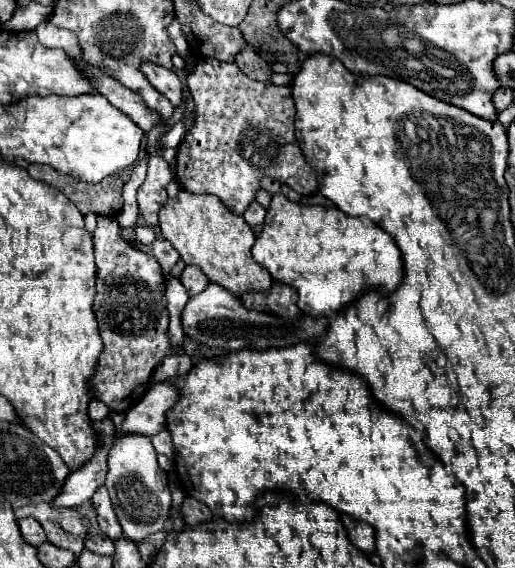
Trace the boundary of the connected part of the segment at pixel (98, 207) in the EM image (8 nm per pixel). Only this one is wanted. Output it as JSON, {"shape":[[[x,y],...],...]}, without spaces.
{"shape":[[[33,165],[33,171],[37,175],[37,179],[43,179],[51,185],[55,185],[59,191],[63,191],[75,205],[77,209],[87,215],[87,213],[95,213],[95,215],[117,215],[123,207],[123,179],[115,177],[105,177],[101,183],[95,185],[87,185],[85,181],[71,181],[71,177],[53,177],[53,169],[47,165]]]}

